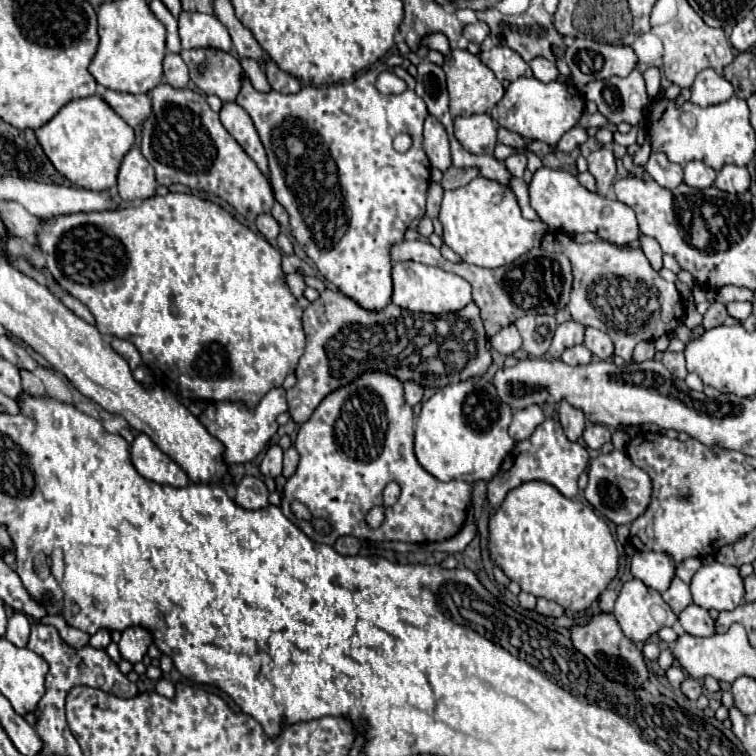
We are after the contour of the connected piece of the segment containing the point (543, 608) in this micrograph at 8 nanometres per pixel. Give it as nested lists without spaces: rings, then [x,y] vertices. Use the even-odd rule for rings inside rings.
[[[537,599],[537,613],[545,615],[545,617],[561,617],[565,613],[563,607],[559,607],[555,601],[547,601],[547,599]]]

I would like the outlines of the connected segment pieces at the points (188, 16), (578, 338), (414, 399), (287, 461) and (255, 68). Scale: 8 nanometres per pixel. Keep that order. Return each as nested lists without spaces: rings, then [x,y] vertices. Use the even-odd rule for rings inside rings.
[[[183,11],[179,15],[179,37],[183,49],[211,47],[229,53],[233,47],[225,25],[215,15],[205,15],[205,13]]]
[[[565,321],[565,323],[561,323],[557,327],[557,331],[553,335],[553,343],[549,347],[549,355],[557,359],[563,349],[579,345],[579,343],[583,343],[583,339],[585,339],[585,325],[581,325],[577,321]]]
[[[405,383],[403,387],[405,387],[405,401],[407,401],[411,407],[417,405],[417,403],[421,401],[421,397],[423,397],[423,389],[421,389],[417,383]]]
[[[291,445],[287,451],[285,451],[285,459],[283,459],[283,477],[293,477],[295,471],[297,471],[297,465],[299,465],[299,453],[297,449]]]
[[[241,59],[241,67],[245,71],[245,75],[249,77],[251,85],[259,91],[259,93],[269,93],[271,91],[271,85],[263,73],[263,69],[259,67],[259,63],[251,61],[251,59]]]

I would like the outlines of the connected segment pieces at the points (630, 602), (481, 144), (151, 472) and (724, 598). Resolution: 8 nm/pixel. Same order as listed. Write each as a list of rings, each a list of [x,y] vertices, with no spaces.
[[[639,579],[623,585],[613,615],[625,637],[633,643],[645,643],[651,635],[659,633],[659,629],[671,627],[677,621],[677,615],[667,607],[661,595]]]
[[[487,113],[455,117],[453,127],[455,127],[455,139],[463,145],[463,149],[475,155],[493,153],[497,143],[497,125]]]
[[[139,433],[131,443],[131,463],[139,475],[149,481],[165,483],[173,487],[185,487],[189,483],[187,473],[145,435]]]
[[[719,561],[703,565],[691,581],[693,603],[703,609],[731,611],[743,603],[745,587],[737,567]]]

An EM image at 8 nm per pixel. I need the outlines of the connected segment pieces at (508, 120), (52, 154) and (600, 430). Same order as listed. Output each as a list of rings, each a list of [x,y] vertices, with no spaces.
[[[519,77],[517,81],[513,81],[509,85],[509,89],[505,91],[505,97],[497,103],[497,107],[491,109],[491,117],[505,127],[507,131],[519,133],[525,139],[531,141],[545,141],[549,145],[557,145],[557,141],[579,123],[581,115],[583,115],[583,95],[571,87],[569,83],[559,83],[559,81],[551,81],[551,83],[541,83],[535,77],[527,79],[527,77]]]
[[[97,95],[69,101],[35,135],[53,167],[73,185],[91,191],[105,191],[117,183],[117,169],[135,143],[133,129]]]
[[[587,425],[587,429],[583,431],[583,439],[589,449],[599,451],[607,441],[611,441],[611,431],[605,425]]]

